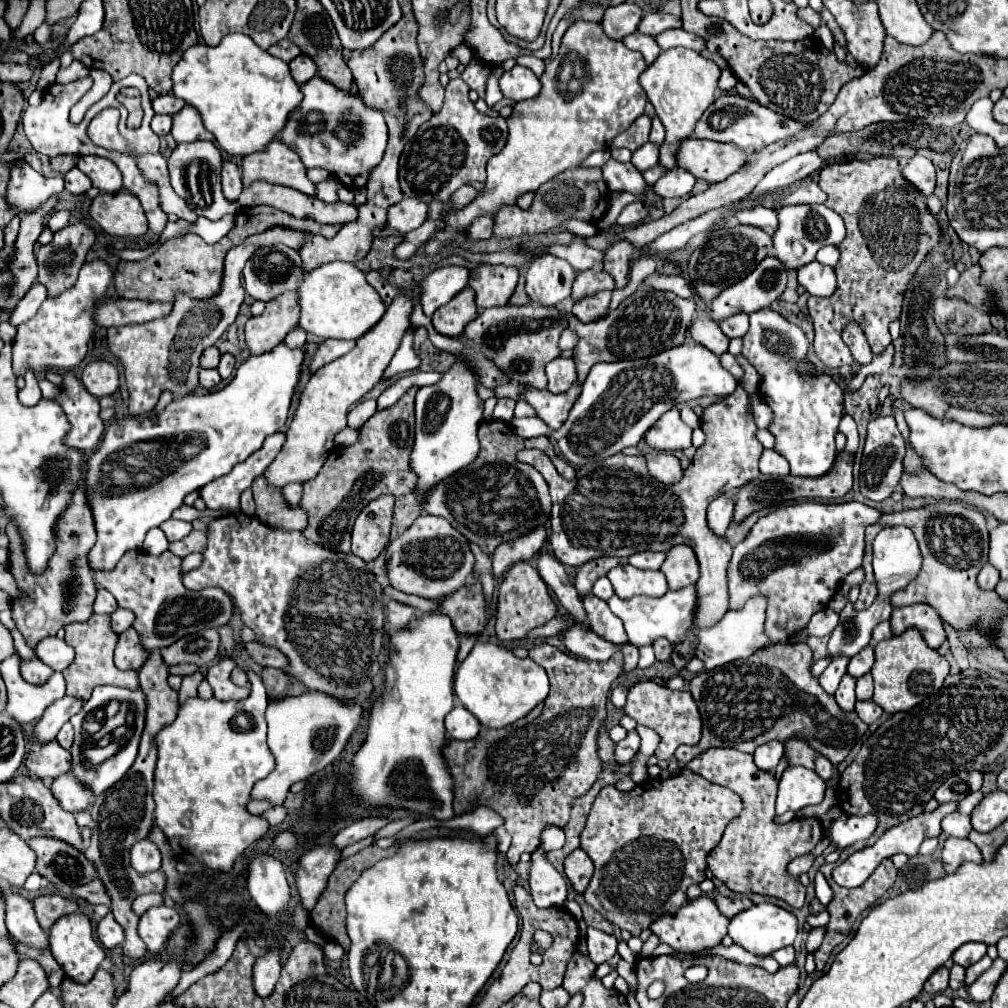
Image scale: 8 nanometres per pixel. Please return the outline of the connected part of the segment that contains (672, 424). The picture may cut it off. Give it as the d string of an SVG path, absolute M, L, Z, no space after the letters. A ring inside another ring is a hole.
M678 409L666 411L644 435L646 445L656 451L678 451L692 445L692 429L680 419Z

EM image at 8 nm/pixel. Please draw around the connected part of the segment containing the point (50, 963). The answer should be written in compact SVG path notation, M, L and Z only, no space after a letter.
M16 943L16 949L20 949L20 953L22 953L22 955L26 955L26 957L38 959L38 961L40 961L40 965L42 965L42 969L44 969L44 971L46 971L46 975L48 975L50 989L54 989L54 991L58 991L58 989L60 989L62 979L64 979L64 971L58 967L58 963L54 961L54 957L52 957L52 953L50 953L50 951L36 951L36 949L28 949L26 945L20 945L20 943Z

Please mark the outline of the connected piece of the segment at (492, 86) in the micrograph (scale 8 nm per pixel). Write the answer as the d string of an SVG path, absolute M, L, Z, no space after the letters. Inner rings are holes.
M497 65L487 81L485 102L491 108L504 98L499 87L499 79L503 73L501 65Z

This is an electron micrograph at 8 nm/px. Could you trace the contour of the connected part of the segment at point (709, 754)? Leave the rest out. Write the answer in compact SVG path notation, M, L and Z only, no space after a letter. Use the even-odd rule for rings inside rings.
M712 747L702 755L694 757L686 763L686 769L706 777L712 783L725 786L744 799L744 811L736 819L732 819L724 831L722 841L708 855L708 869L716 879L726 883L726 887L734 893L762 893L770 897L778 897L792 907L802 907L806 889L800 881L794 881L786 873L786 865L810 853L816 843L824 837L824 827L820 819L792 819L786 825L774 823L774 797L776 797L776 781L772 773L766 773L754 765L750 753L742 753L736 749Z

